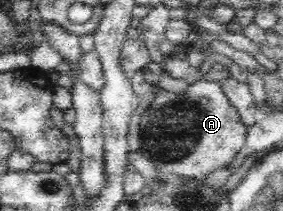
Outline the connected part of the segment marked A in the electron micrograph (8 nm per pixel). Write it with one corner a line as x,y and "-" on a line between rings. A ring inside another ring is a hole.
198,80
192,82
183,92
168,92
158,87
140,118
140,152
165,174
176,172
190,179
201,180
211,172
225,168
236,154
242,151
250,128
242,120
218,82

